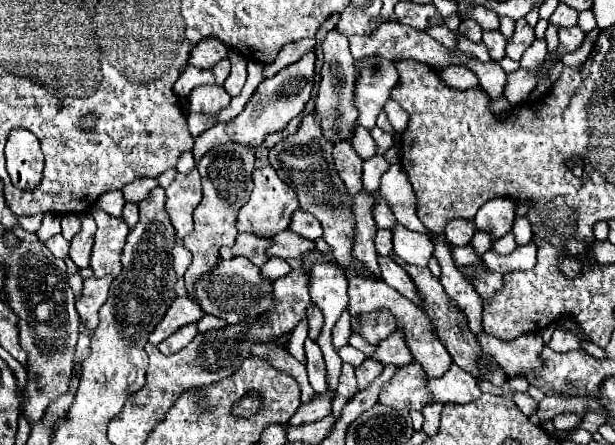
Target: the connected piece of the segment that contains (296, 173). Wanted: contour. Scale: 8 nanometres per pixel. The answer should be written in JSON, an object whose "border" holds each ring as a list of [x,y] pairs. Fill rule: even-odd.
{"border":[[[310,113],[302,119],[300,127],[296,133],[288,135],[284,141],[276,143],[270,153],[268,153],[270,165],[276,169],[276,173],[280,175],[280,179],[284,179],[286,183],[290,183],[298,195],[300,201],[300,209],[306,209],[308,213],[312,213],[324,229],[324,241],[330,245],[330,255],[346,267],[356,267],[360,273],[364,273],[366,277],[372,277],[352,255],[352,237],[354,237],[354,217],[350,213],[350,203],[352,199],[346,195],[344,191],[344,183],[340,181],[336,169],[334,169],[334,161],[332,161],[332,145],[330,141],[326,141],[326,137],[322,137],[322,127],[320,121],[316,117],[316,113]]]}

